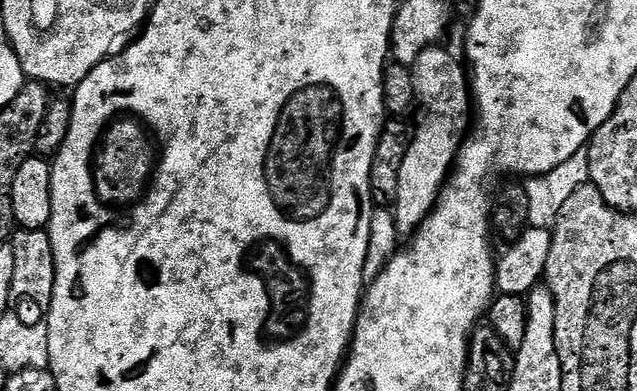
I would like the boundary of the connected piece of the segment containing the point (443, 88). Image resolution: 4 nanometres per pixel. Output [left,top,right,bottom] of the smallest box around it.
[393,44,473,235]

